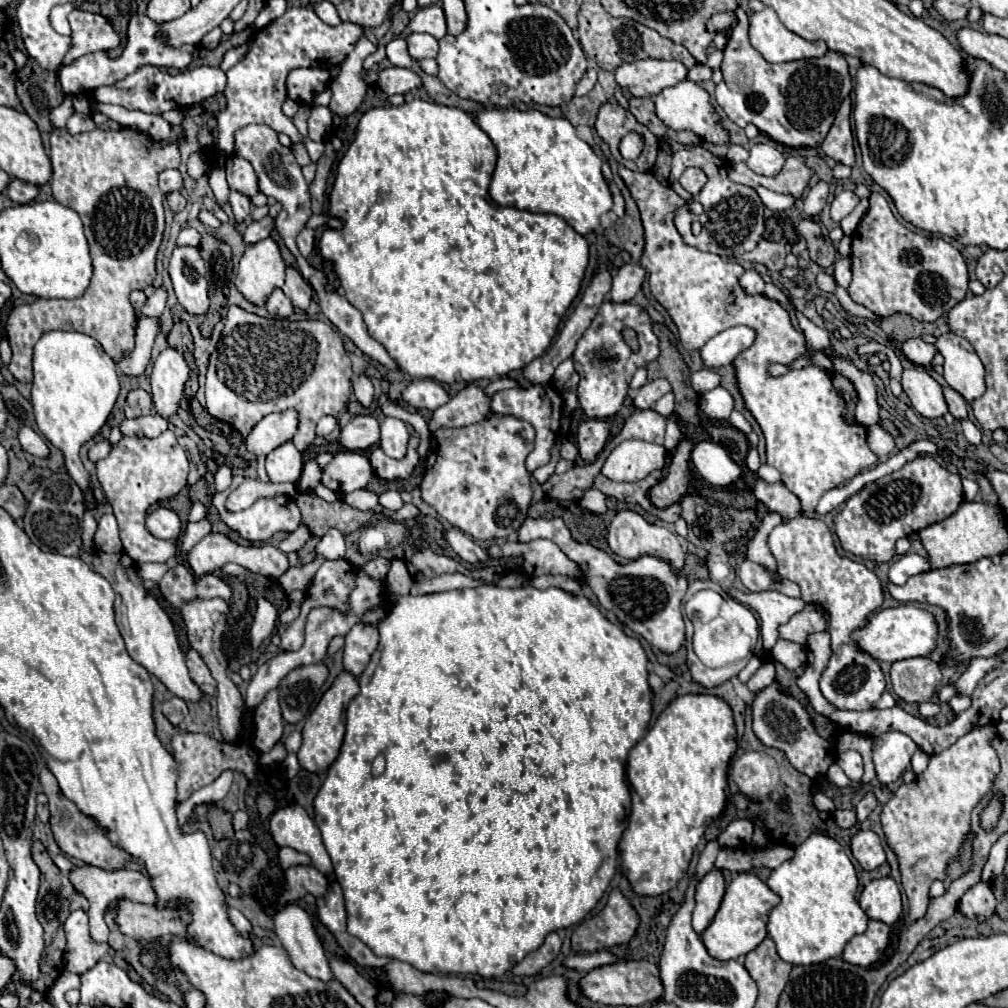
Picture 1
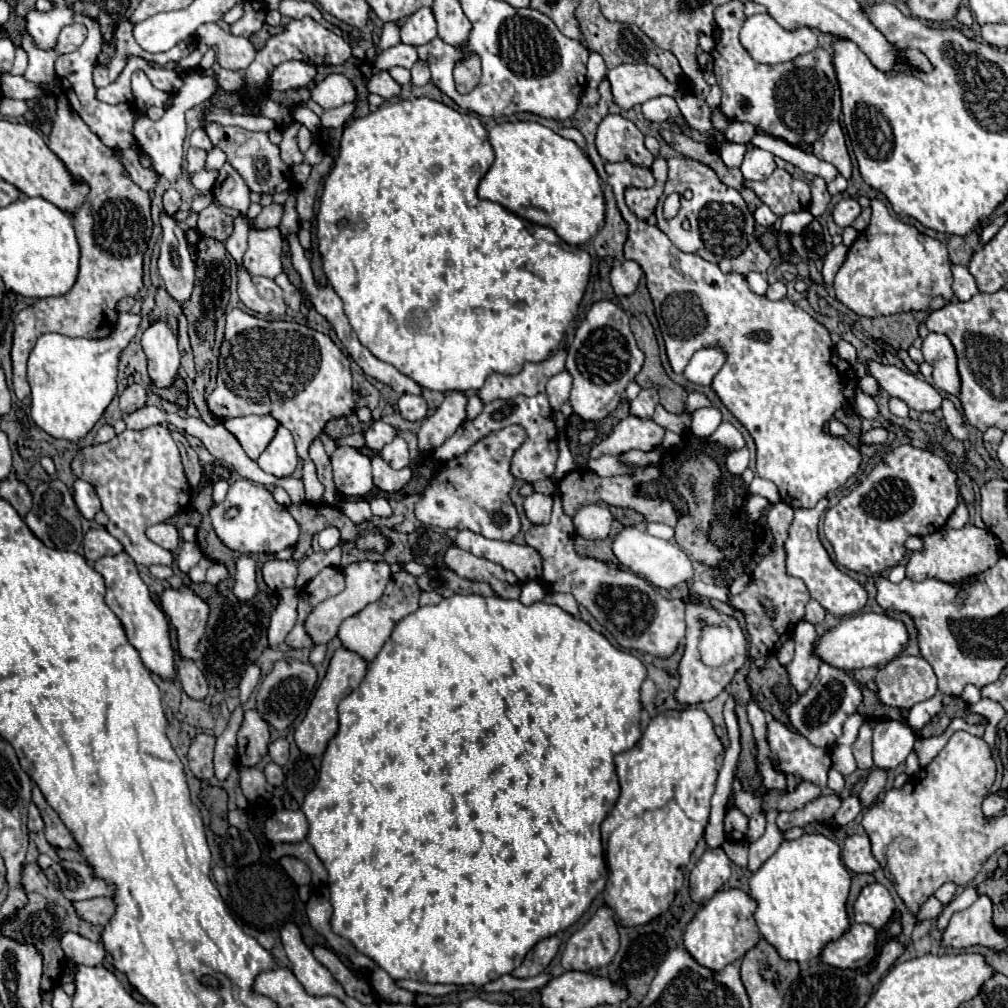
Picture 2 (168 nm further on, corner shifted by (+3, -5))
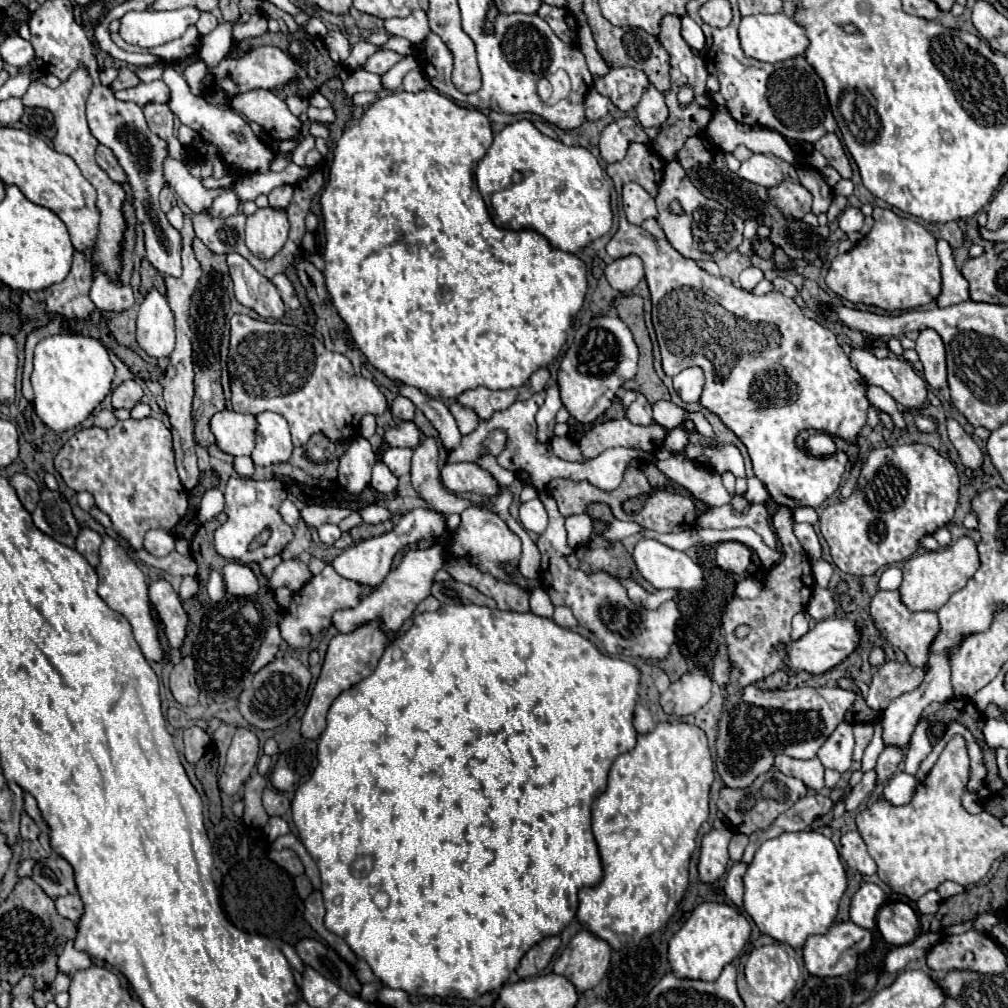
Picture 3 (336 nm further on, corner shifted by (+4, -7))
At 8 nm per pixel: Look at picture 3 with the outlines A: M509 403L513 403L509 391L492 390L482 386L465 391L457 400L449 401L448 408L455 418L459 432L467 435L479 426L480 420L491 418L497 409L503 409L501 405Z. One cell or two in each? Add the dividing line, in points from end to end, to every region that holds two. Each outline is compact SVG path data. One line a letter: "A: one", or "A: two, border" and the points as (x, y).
A: two, border (455, 400), (469, 406), (479, 420)

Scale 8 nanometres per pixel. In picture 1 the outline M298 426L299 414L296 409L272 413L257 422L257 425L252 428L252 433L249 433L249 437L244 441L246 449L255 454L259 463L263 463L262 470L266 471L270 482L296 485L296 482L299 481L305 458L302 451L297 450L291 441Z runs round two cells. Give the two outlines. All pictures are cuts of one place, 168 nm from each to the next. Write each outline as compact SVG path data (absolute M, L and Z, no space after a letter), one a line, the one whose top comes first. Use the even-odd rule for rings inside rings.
M296 409L269 414L252 428L244 445L250 453L255 454L259 463L263 463L272 450L293 440L298 426L299 414Z
M292 441L277 447L267 454L262 470L266 471L269 481L273 483L293 483L299 481L305 461L302 451L297 450Z

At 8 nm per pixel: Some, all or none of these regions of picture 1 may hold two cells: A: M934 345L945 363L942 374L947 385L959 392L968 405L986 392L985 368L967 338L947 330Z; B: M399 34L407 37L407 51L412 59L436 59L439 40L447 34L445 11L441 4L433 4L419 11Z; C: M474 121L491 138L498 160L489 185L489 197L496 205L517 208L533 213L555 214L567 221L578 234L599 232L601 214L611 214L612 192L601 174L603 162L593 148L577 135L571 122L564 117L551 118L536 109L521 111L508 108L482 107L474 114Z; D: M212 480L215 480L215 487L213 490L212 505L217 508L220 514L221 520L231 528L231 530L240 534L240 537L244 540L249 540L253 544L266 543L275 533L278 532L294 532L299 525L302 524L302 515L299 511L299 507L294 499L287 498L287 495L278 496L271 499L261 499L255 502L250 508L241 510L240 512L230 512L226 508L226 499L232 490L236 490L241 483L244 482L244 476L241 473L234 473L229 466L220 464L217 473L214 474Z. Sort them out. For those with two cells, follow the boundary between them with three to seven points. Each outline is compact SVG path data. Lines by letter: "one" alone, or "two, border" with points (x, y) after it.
A: one
B: two, border (407, 37), (412, 32), (423, 32), (430, 33), (438, 40)
C: one
D: two, border (234, 473), (227, 487), (213, 492)

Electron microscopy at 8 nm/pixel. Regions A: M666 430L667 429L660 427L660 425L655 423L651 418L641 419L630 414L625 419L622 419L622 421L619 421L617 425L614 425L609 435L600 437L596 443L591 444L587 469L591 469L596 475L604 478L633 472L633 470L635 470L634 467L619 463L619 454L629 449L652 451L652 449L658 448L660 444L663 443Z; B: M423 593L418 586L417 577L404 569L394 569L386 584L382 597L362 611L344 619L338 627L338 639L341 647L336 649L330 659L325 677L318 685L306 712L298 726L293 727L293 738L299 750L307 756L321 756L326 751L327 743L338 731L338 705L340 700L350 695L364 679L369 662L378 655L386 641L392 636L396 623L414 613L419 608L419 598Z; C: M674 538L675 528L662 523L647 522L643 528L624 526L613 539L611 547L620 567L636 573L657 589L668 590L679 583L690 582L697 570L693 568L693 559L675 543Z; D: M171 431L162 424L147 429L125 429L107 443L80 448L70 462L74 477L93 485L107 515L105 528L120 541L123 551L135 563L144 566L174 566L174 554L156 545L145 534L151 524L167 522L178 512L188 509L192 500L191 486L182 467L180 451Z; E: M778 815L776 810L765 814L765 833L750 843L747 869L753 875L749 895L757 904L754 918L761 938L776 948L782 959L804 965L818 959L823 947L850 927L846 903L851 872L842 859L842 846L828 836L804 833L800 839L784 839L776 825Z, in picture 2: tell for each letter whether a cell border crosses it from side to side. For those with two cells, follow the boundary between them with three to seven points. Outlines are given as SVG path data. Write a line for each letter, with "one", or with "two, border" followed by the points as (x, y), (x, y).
A: two, border (618, 456), (607, 453), (590, 458)
B: two, border (342, 646), (354, 650), (368, 662)
C: two, border (642, 528), (654, 536), (673, 541)
D: one
E: two, border (784, 839), (777, 849), (753, 872)

